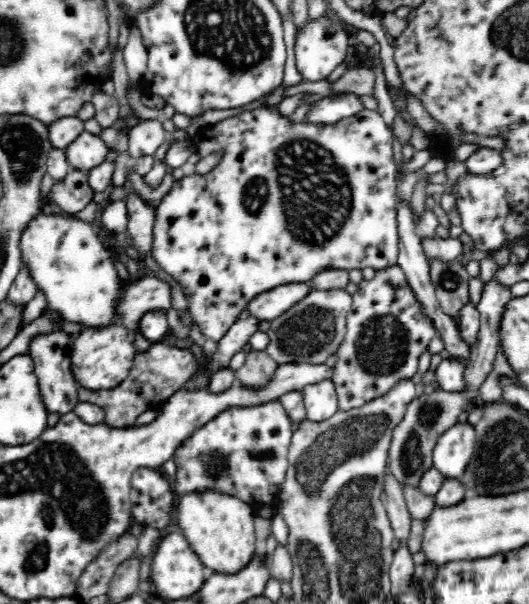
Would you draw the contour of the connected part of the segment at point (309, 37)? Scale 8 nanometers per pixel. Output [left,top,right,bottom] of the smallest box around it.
[295,16,352,82]

